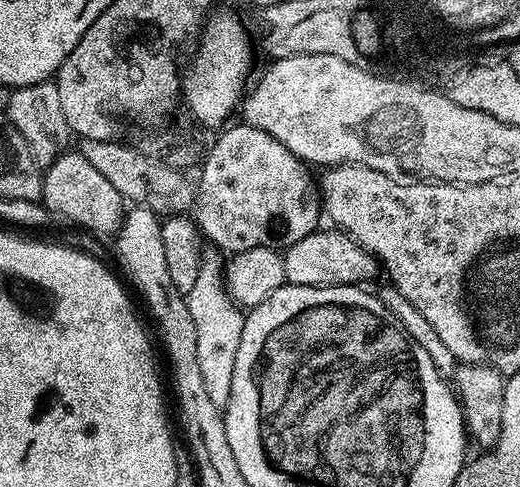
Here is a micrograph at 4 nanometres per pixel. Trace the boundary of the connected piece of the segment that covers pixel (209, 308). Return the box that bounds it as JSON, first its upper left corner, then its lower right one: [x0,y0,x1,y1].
[187,250,245,408]

